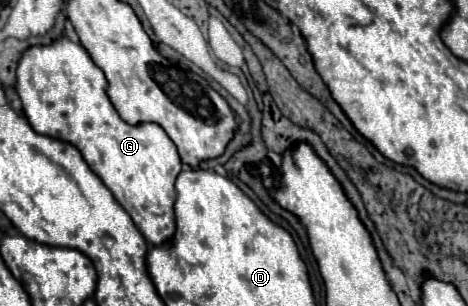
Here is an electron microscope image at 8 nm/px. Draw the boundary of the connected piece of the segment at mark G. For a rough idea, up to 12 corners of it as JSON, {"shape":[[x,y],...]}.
{"shape":[[66,34],[30,46],[30,126],[82,152],[150,246],[174,234],[182,162],[154,122],[126,124]]}

